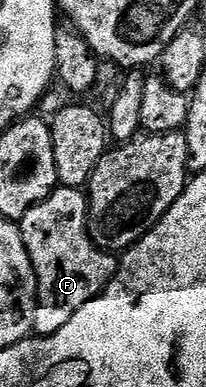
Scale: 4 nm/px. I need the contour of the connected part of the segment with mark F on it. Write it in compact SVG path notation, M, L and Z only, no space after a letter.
M57 186L55 191L46 197L46 201L38 201L26 213L26 217L18 220L20 236L26 245L26 253L34 265L36 274L36 316L34 331L37 336L53 335L94 297L98 297L106 289L106 285L114 276L118 259L111 251L99 247L88 232L88 197L81 188Z

